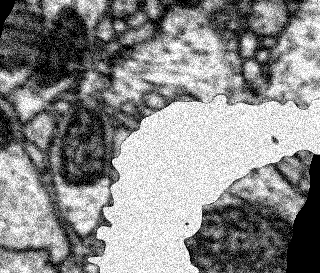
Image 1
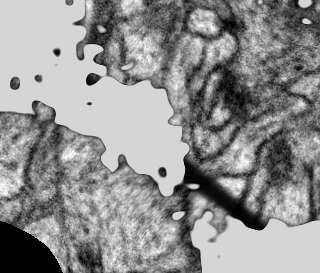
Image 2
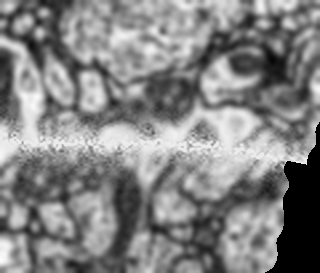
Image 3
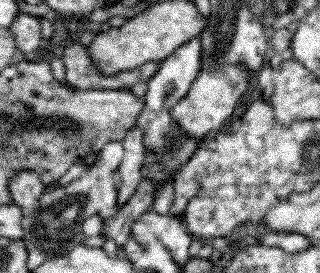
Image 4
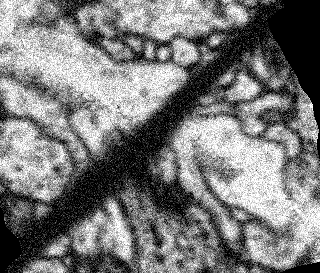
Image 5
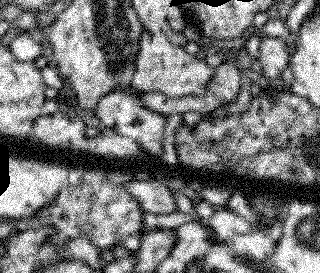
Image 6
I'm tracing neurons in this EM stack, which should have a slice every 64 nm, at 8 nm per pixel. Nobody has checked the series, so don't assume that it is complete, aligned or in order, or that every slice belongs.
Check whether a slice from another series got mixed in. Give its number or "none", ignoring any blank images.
1

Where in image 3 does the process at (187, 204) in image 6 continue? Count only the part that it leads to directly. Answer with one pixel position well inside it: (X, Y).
(58, 81)

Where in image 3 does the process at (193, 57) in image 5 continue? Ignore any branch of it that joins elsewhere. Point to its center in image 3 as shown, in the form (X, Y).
(94, 98)

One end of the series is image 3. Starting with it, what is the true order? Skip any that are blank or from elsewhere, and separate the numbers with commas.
3, 4, 6, 2, 5

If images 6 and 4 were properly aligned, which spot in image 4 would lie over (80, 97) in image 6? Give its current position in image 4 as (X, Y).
(244, 89)

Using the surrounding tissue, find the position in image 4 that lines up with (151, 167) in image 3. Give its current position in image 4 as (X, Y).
(104, 110)

